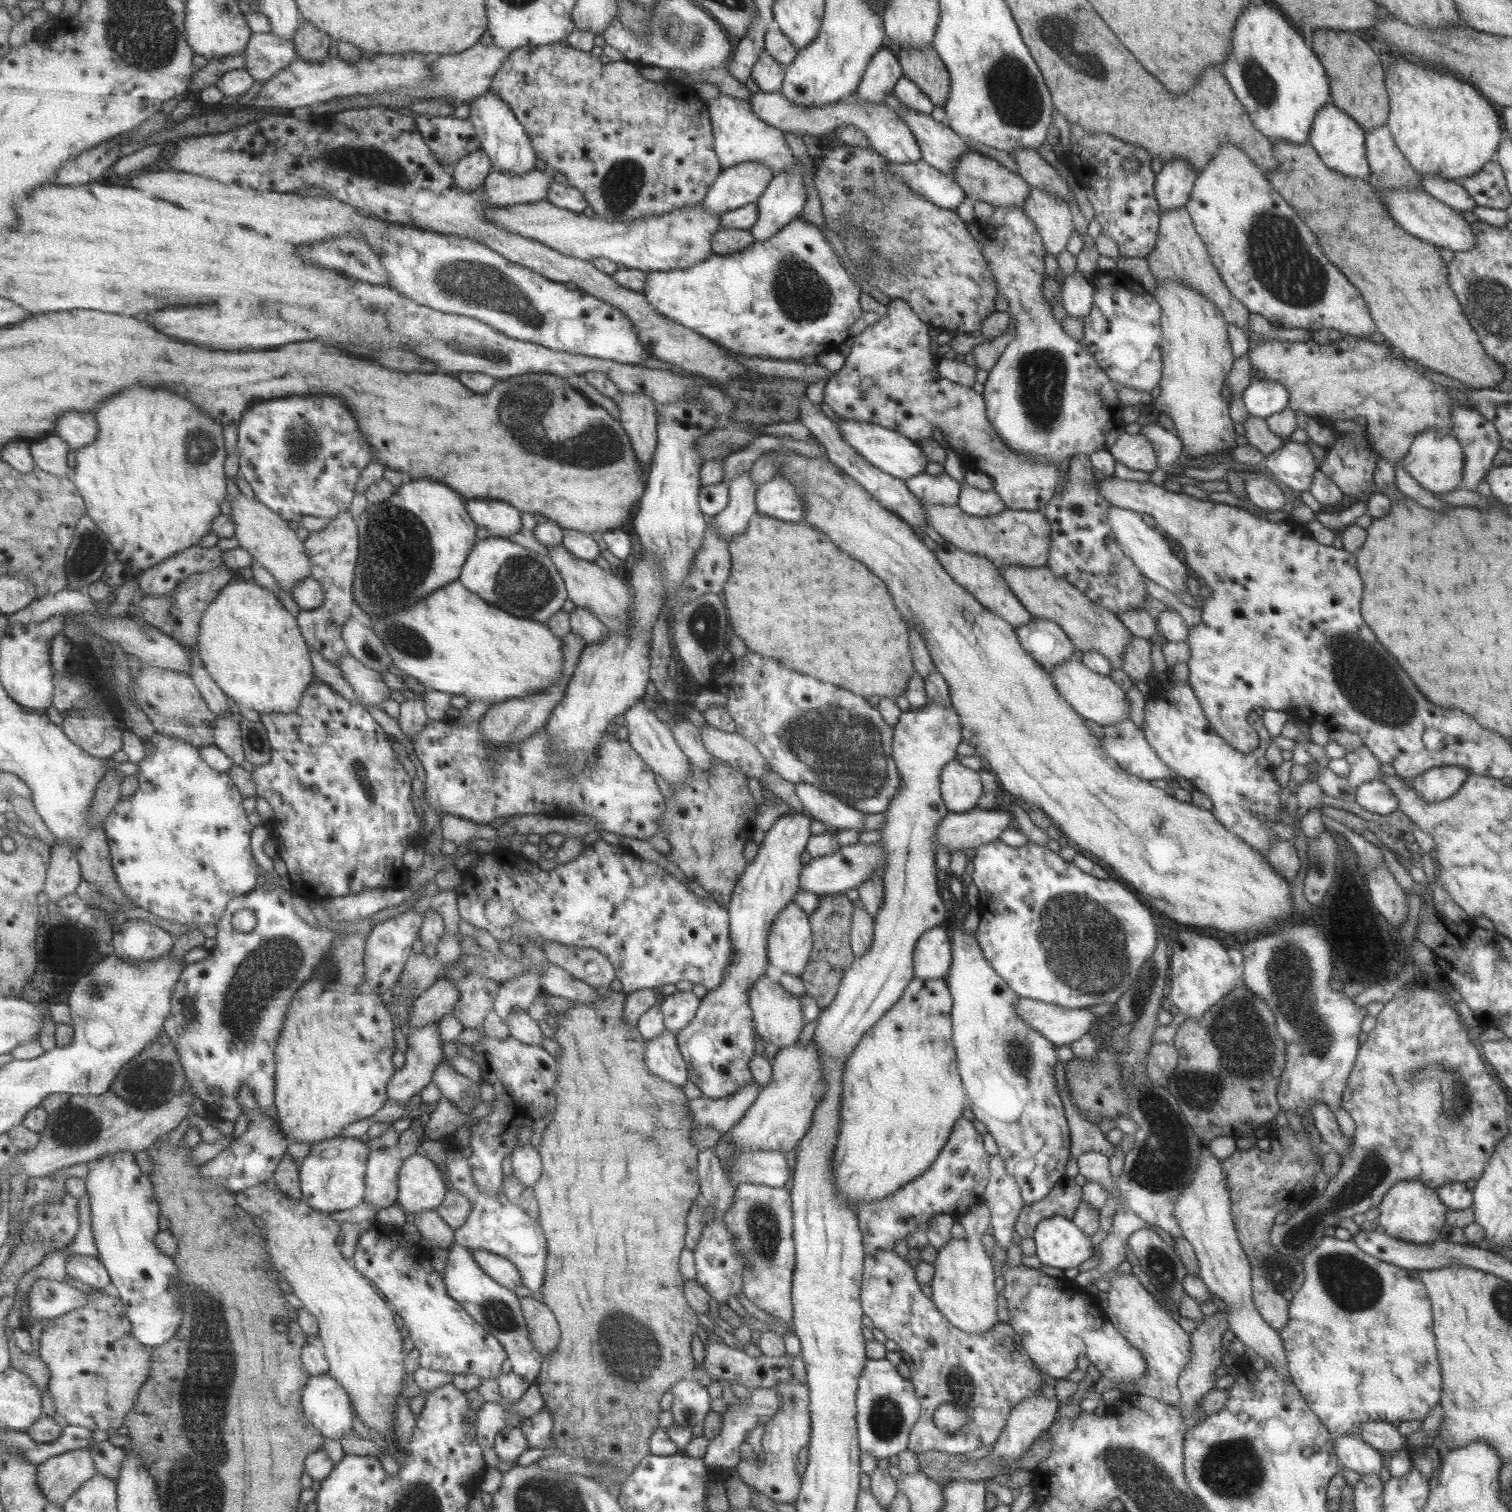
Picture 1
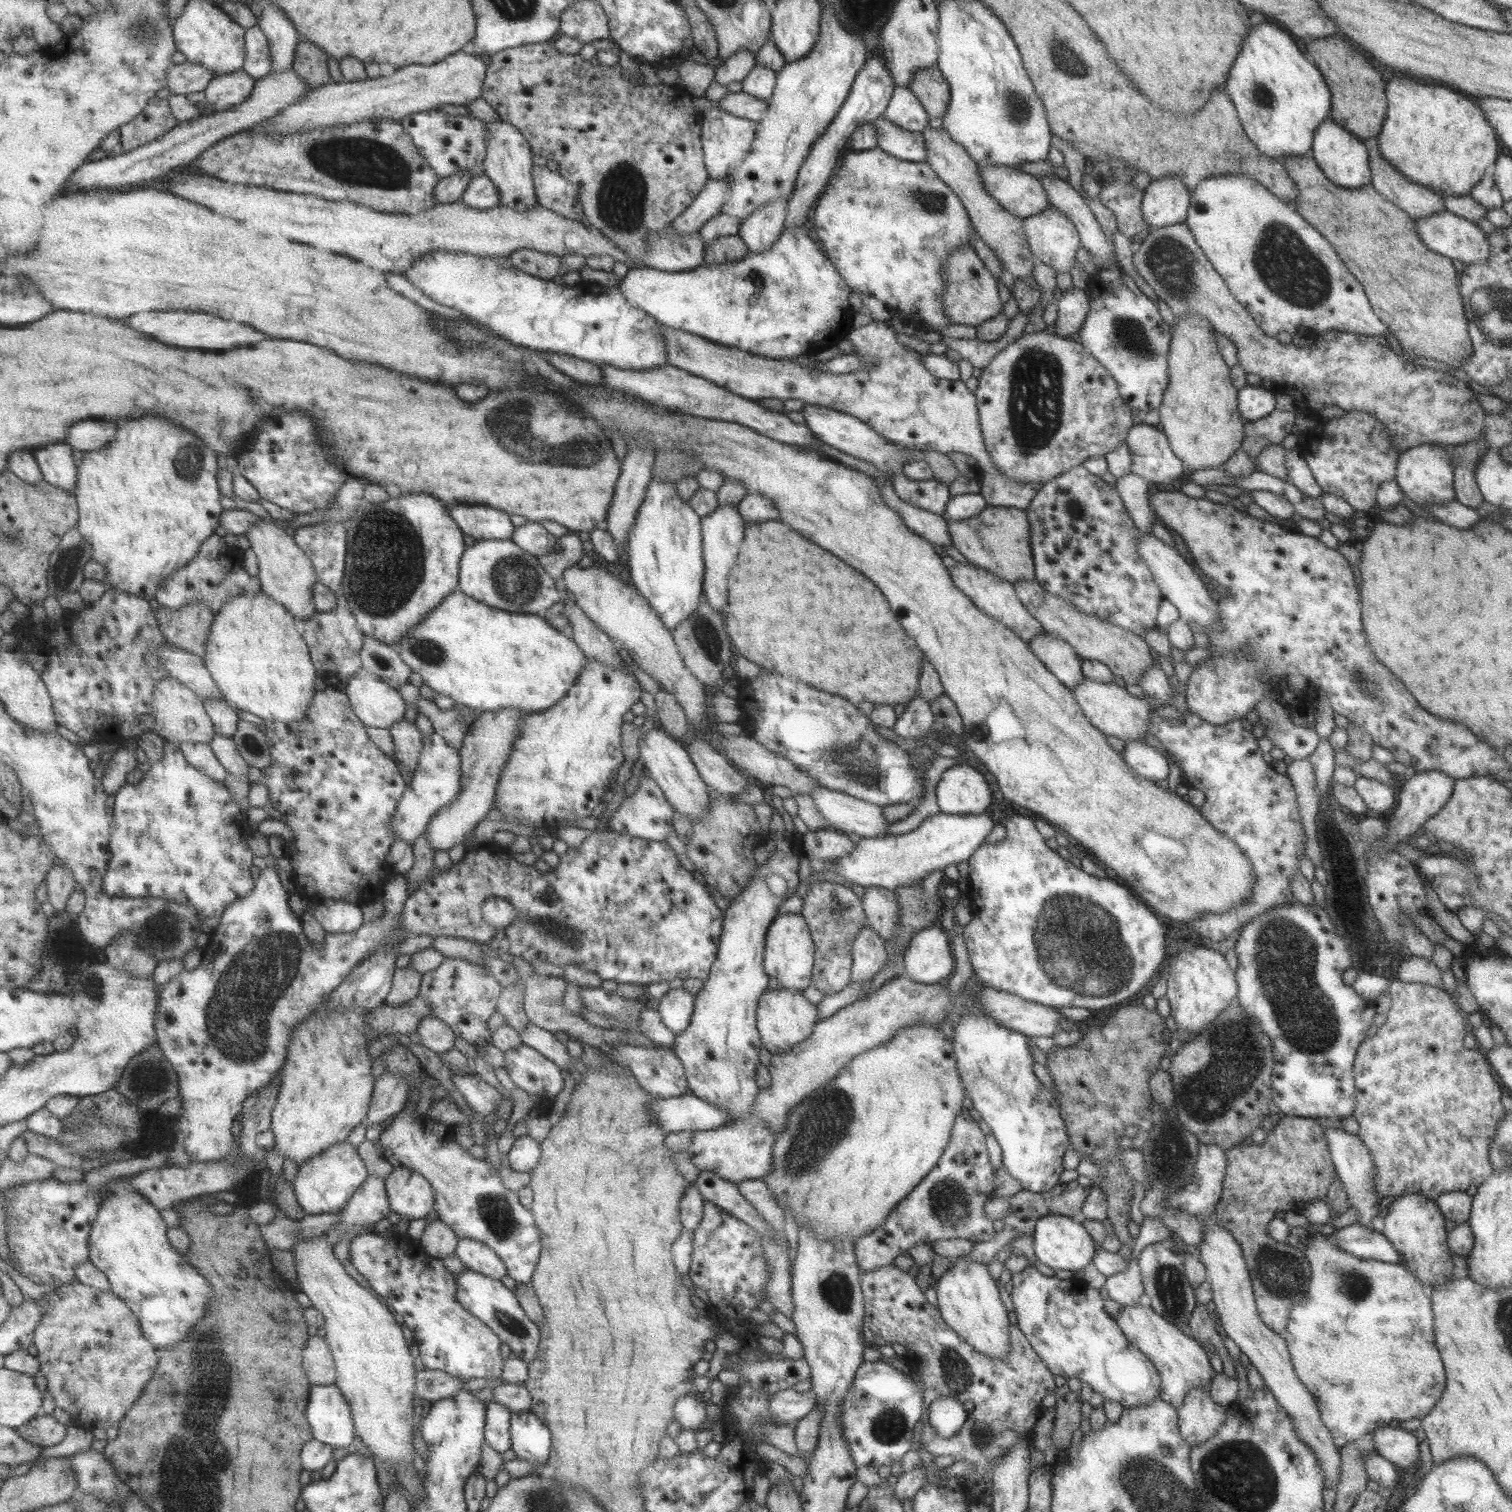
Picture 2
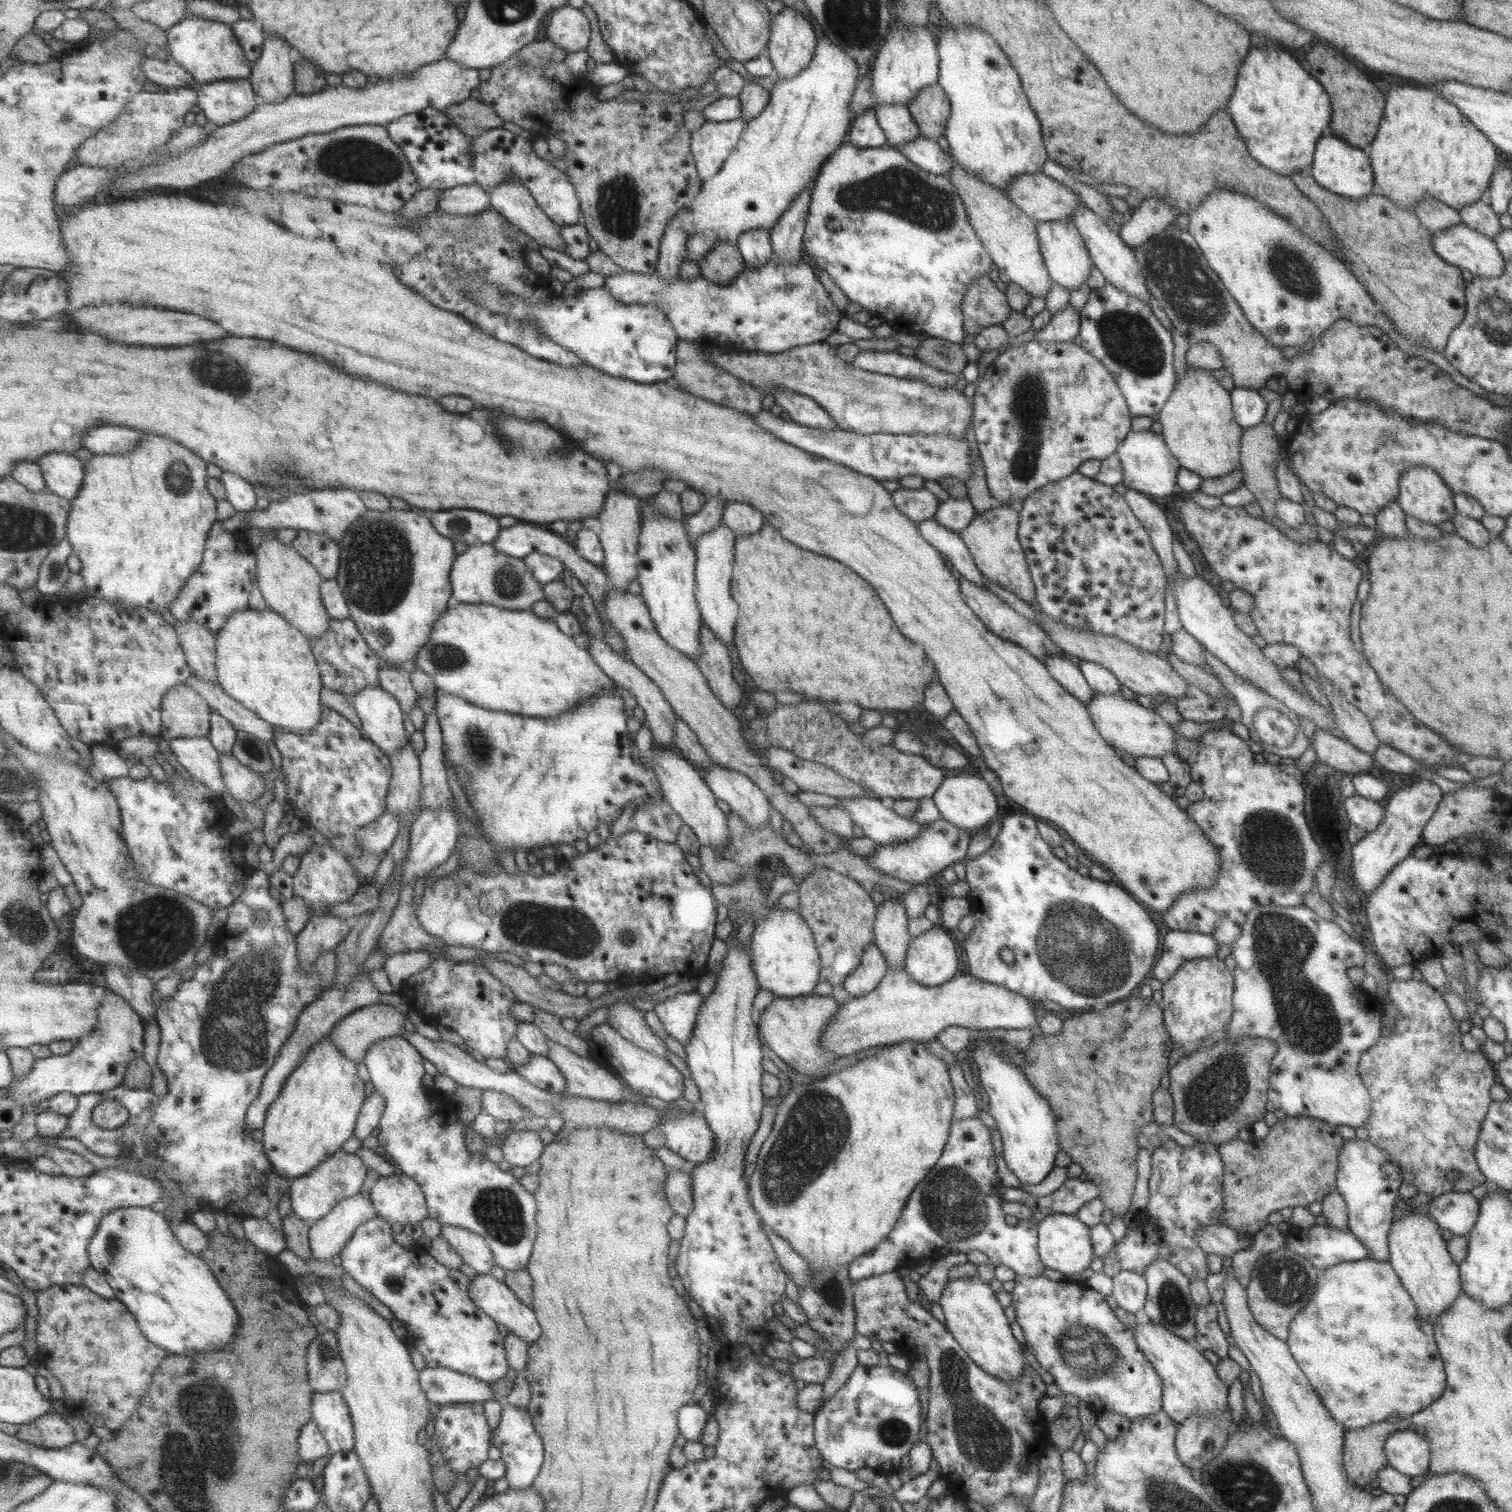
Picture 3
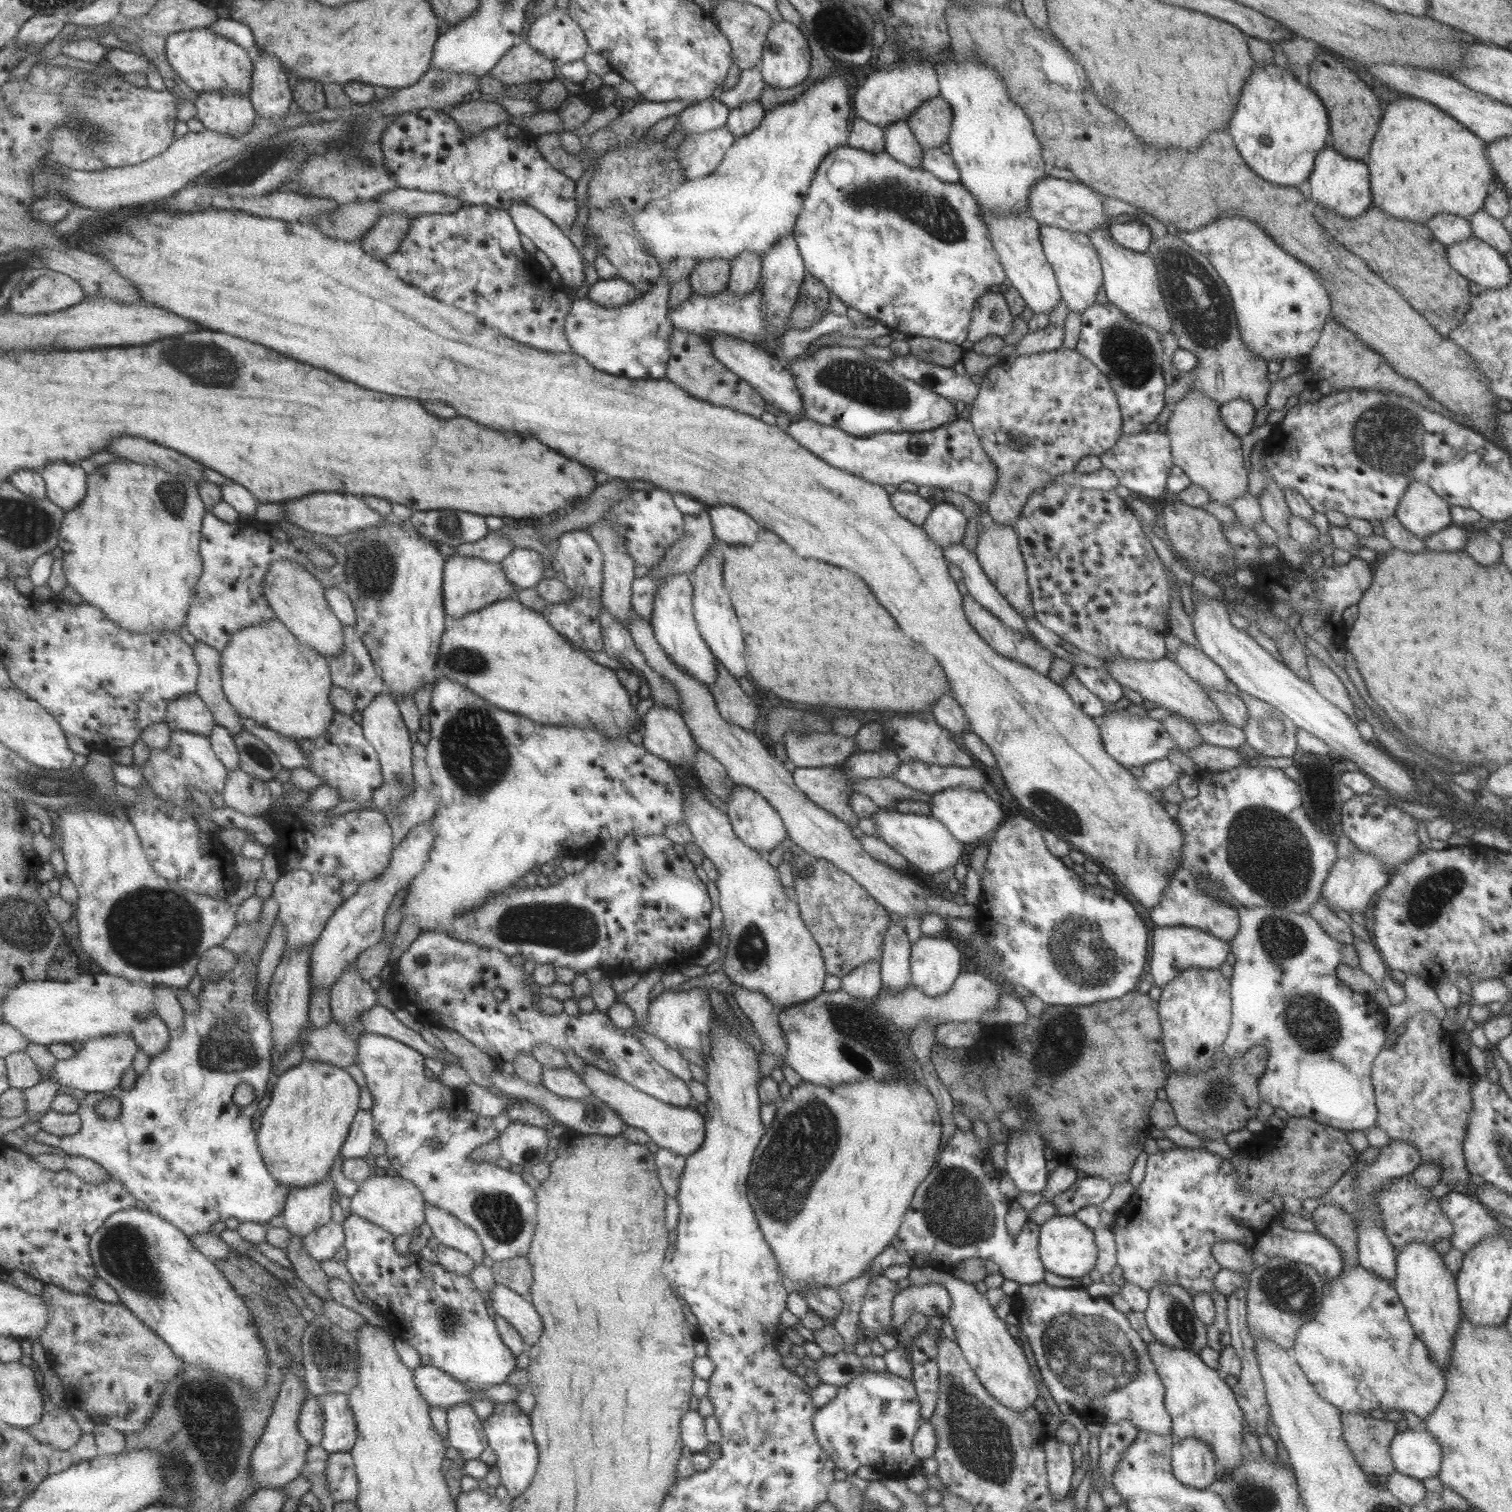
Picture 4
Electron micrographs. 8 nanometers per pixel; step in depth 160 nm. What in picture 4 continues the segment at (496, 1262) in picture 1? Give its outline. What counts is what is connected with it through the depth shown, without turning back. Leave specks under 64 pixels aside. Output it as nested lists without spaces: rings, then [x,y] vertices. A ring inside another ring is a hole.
[[[428,1206],[425,1216],[426,1224],[432,1230],[432,1235],[441,1244],[468,1254],[477,1265],[483,1262],[483,1254],[486,1254],[486,1250],[475,1230],[458,1220],[450,1212],[435,1208],[435,1206]]]

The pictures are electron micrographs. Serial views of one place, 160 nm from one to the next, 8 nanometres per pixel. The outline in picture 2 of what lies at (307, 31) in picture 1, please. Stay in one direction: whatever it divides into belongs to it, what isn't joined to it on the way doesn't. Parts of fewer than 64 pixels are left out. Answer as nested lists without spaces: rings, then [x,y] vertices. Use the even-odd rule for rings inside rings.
[[[303,40],[298,46],[294,69],[313,87],[320,87],[332,80],[330,56],[310,40]]]

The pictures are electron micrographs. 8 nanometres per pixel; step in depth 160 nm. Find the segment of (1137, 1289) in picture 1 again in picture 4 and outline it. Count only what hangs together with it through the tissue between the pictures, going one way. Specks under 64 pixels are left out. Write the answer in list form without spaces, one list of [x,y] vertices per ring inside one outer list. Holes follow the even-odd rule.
[[[1154,1340],[1148,1343],[1148,1353],[1164,1386],[1164,1407],[1169,1413],[1175,1440],[1193,1437],[1207,1443],[1218,1464],[1217,1475],[1231,1472],[1244,1457],[1241,1436],[1244,1416],[1223,1376],[1205,1366],[1197,1354],[1187,1349],[1169,1348]]]

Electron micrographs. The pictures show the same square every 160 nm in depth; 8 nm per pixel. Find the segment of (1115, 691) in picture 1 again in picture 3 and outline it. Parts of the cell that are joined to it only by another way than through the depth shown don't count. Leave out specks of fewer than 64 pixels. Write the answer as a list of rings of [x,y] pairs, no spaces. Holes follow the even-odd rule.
[[[1093,694],[1086,705],[1087,712],[1095,729],[1105,742],[1117,754],[1125,752],[1131,757],[1159,757],[1164,759],[1169,754],[1175,755],[1176,733],[1163,721],[1154,710],[1143,708],[1135,700],[1125,700],[1121,694],[1099,695]]]

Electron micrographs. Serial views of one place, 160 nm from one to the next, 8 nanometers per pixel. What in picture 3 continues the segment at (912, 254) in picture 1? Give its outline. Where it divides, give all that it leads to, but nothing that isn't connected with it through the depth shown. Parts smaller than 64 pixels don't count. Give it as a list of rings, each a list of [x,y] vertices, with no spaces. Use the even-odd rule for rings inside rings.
[[[988,276],[970,282],[962,300],[964,335],[975,337],[986,326],[1001,325],[1010,308],[1003,291]]]

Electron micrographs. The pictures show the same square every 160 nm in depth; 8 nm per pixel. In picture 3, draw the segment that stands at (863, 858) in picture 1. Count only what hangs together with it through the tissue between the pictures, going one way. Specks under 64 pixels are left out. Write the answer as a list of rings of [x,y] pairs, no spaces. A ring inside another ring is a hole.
[[[938,818],[934,823],[924,826],[923,831],[912,840],[906,840],[901,844],[879,844],[871,854],[863,858],[887,877],[915,884],[925,883],[927,878],[943,870],[948,864],[962,860],[972,834]]]

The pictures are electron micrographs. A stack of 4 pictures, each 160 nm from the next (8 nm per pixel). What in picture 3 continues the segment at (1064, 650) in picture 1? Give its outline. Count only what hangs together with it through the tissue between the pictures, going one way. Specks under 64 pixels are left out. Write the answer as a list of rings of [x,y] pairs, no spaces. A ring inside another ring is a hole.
[[[1060,652],[1055,656],[1048,656],[1043,664],[1057,684],[1086,706],[1095,693],[1088,686],[1079,667],[1065,659],[1064,655],[1065,653]]]

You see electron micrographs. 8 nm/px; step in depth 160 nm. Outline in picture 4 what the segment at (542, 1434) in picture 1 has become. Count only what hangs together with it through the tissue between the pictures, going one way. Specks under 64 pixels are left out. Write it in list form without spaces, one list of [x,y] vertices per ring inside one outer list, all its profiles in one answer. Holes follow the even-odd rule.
[[[514,1402],[495,1405],[493,1414],[484,1420],[484,1429],[489,1436],[489,1446],[497,1456],[496,1466],[500,1472],[501,1483],[506,1487],[510,1498],[518,1497],[532,1482],[533,1472],[536,1472],[539,1462],[538,1450],[528,1415],[522,1413]]]

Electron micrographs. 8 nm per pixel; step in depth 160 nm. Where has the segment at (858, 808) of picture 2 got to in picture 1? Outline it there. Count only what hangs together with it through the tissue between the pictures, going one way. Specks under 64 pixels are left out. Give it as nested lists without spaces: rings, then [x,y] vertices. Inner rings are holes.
[[[806,782],[794,784],[794,789],[809,818],[825,824],[833,832],[854,830],[859,834],[861,831],[864,817],[859,810]]]

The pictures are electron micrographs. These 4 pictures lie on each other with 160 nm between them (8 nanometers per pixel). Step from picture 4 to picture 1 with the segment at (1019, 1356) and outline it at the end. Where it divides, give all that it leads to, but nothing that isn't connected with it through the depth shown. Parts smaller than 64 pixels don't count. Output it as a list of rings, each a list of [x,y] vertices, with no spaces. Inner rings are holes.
[[[972,1206],[968,1211],[969,1226],[975,1224],[975,1230],[967,1232],[967,1238],[961,1240],[950,1239],[945,1246],[941,1247],[934,1258],[934,1275],[930,1284],[931,1301],[949,1324],[956,1326],[959,1330],[967,1334],[983,1334],[991,1330],[997,1323],[997,1298],[996,1288],[993,1286],[995,1274],[993,1273],[993,1263],[987,1257],[982,1244],[979,1245],[979,1232],[985,1233],[990,1224],[990,1212],[985,1206],[985,1210],[975,1210],[977,1206]]]

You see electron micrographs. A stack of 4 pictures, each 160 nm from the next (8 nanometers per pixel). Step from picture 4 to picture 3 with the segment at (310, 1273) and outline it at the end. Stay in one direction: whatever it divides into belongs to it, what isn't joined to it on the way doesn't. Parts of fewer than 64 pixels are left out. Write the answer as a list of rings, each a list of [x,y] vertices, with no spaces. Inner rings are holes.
[[[290,1210],[283,1220],[284,1232],[287,1236],[288,1250],[303,1260],[313,1258],[312,1245],[310,1244],[310,1230],[312,1225],[305,1223],[303,1218],[299,1218]]]

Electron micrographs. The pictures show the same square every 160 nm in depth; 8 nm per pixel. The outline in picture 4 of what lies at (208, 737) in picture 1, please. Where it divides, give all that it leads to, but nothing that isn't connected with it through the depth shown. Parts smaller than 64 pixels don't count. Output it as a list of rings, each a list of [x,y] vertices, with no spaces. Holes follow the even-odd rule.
[[[197,693],[183,695],[169,706],[169,727],[173,731],[186,730],[211,736],[216,720],[207,703]]]

